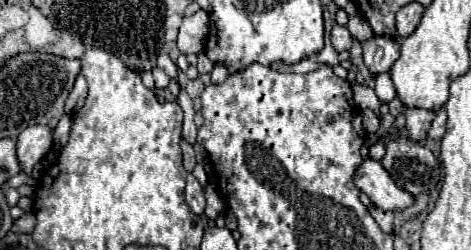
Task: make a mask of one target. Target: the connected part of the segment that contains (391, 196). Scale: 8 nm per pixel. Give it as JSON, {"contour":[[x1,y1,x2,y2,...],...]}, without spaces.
{"contour":[[367,158,355,172,355,184,371,198,375,206,389,212,401,212,415,200,413,196,409,196,409,192,393,184,393,178,389,176,389,172,385,172,381,162,371,158]]}

